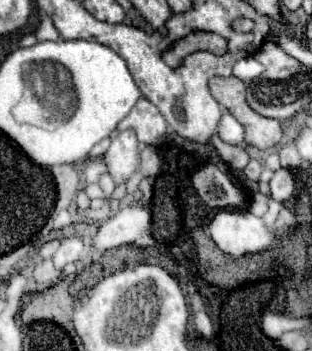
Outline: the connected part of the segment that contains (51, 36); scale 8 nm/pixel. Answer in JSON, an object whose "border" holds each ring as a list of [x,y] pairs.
{"border":[[[42,16],[42,22],[36,30],[36,38],[38,40],[60,40],[60,34],[58,34],[50,16]]]}

